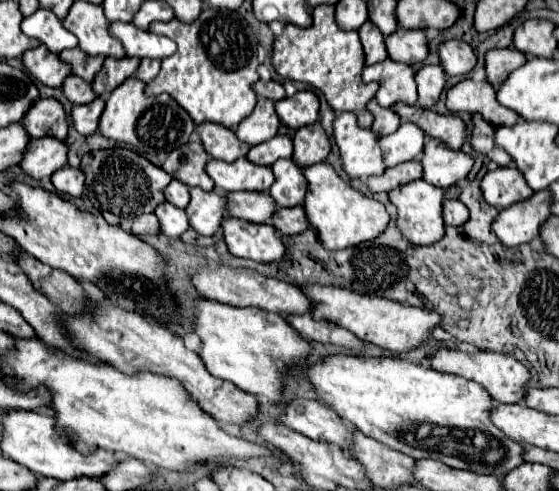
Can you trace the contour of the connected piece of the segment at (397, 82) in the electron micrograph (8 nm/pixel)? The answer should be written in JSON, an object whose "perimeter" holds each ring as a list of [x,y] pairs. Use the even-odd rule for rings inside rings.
{"perimeter":[[[386,59],[376,65],[368,65],[362,71],[362,79],[380,83],[380,89],[376,93],[376,101],[382,107],[392,107],[396,101],[404,101],[408,105],[414,105],[418,99],[414,69],[404,63],[396,63],[392,59]]]}

